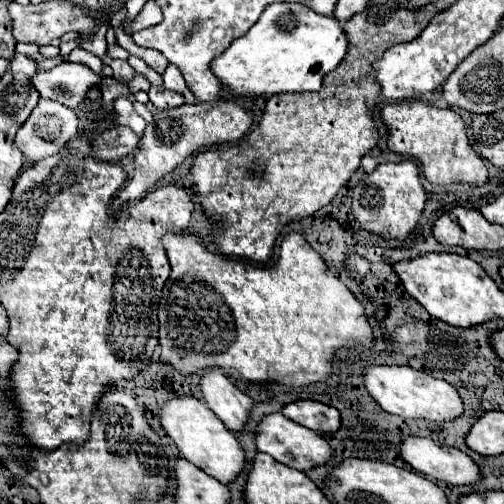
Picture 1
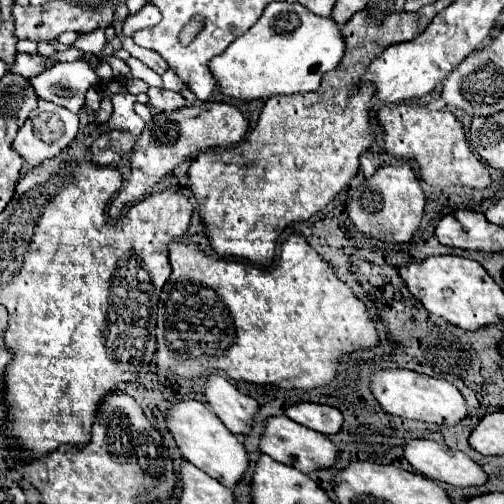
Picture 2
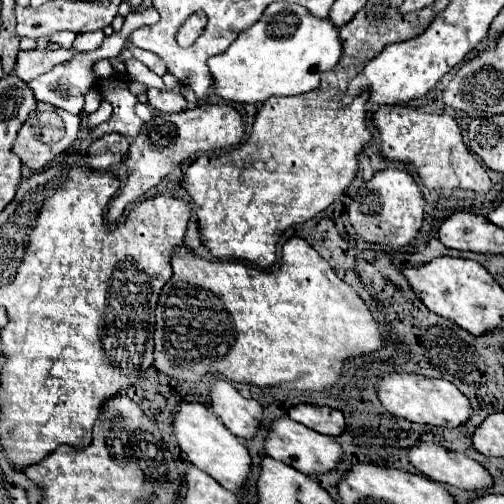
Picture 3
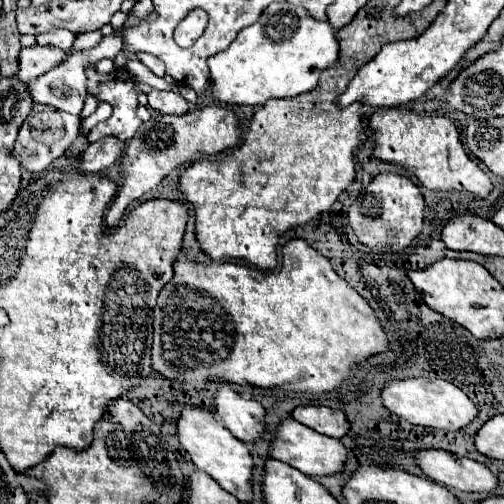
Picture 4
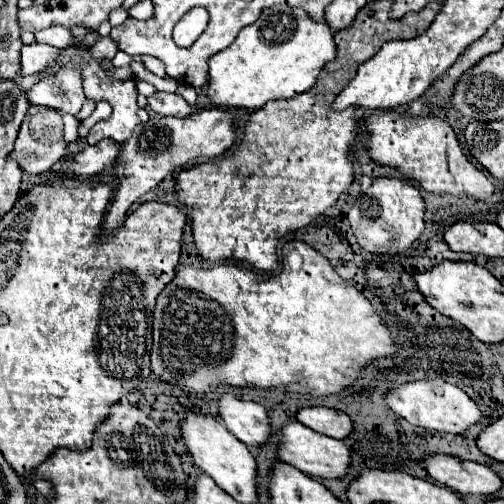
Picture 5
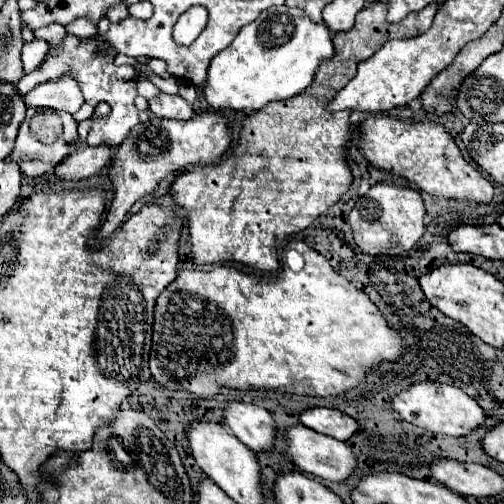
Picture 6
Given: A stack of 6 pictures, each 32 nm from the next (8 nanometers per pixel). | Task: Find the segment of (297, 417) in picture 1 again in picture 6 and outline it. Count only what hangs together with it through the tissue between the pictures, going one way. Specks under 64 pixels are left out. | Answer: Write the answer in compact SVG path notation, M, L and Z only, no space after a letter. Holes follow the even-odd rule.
M308 408L300 414L300 422L320 434L328 434L336 440L348 440L360 426L344 412L332 408Z

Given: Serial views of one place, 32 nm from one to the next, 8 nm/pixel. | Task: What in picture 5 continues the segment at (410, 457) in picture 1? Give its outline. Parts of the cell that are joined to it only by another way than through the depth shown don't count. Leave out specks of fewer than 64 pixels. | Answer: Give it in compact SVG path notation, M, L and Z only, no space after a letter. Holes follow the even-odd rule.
M428 454L422 460L430 478L462 494L494 494L500 490L500 478L484 464L460 460L448 454Z

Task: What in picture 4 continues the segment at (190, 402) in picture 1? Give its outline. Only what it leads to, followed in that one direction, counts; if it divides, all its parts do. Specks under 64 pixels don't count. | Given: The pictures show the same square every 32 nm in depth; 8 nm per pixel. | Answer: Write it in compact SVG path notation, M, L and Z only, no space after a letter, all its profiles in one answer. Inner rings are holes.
M184 406L178 420L176 420L176 434L182 444L182 448L188 452L190 460L196 464L198 470L204 470L210 474L224 490L234 494L242 502L252 500L252 456L242 440L230 434L230 430L224 428L224 424L218 420L218 416L210 410L204 410L202 406Z

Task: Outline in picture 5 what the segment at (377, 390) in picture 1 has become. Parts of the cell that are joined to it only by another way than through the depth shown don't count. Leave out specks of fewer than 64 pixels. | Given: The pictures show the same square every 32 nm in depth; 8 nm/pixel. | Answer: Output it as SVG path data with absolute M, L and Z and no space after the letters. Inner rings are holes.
M412 380L412 382L398 384L384 394L384 402L392 412L402 416L410 424L428 430L438 430L438 432L460 434L480 420L480 410L468 398L468 394L444 380Z

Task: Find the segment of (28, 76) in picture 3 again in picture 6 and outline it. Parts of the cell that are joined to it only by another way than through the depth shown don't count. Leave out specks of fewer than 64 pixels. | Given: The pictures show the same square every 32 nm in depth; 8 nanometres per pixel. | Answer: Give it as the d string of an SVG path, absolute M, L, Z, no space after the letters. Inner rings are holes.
M32 40L28 44L24 44L22 48L22 64L24 64L24 72L30 74L34 70L38 70L46 58L50 56L50 46L42 40Z

